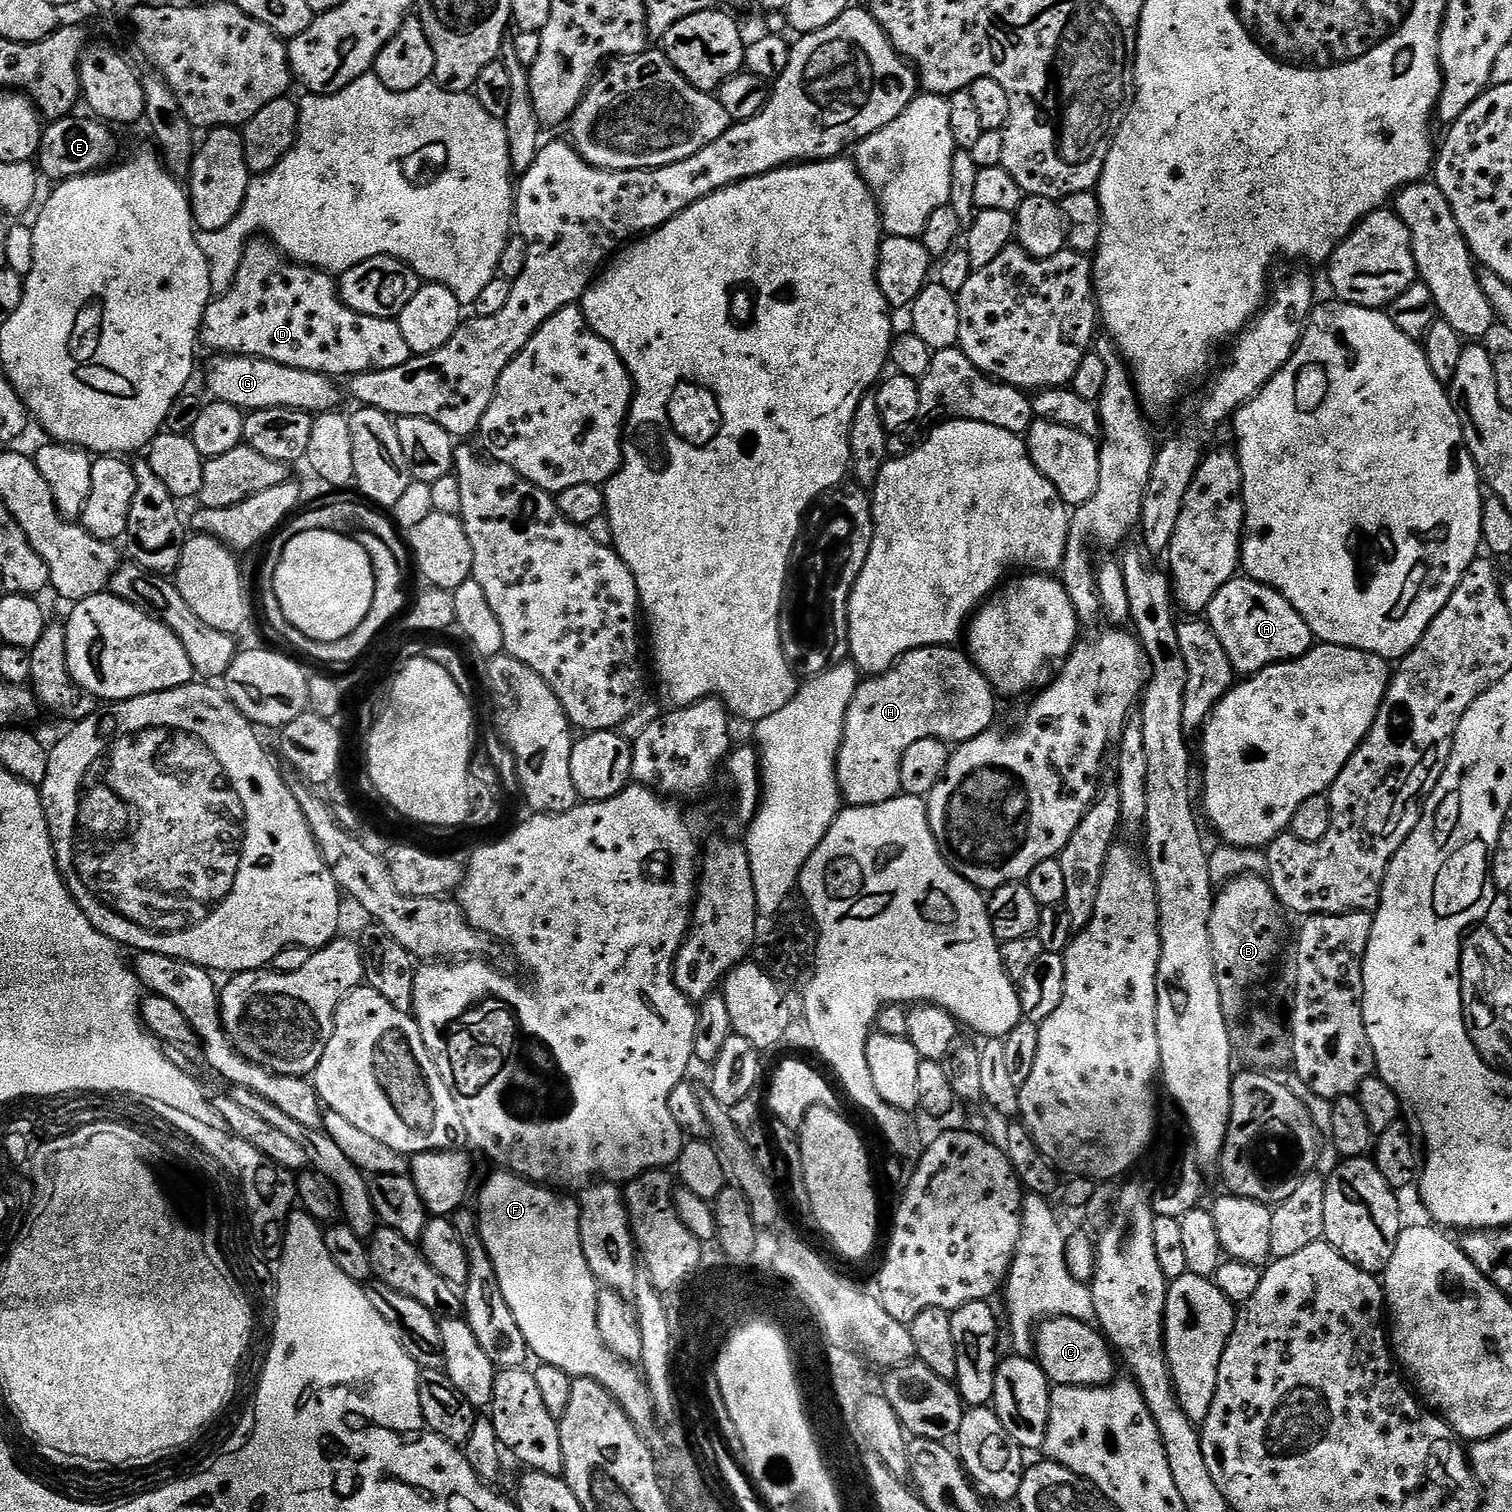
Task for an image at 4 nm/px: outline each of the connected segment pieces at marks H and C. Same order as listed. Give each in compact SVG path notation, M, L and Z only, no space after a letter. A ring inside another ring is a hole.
M956 646L915 648L898 660L893 668L861 679L848 707L844 737L840 743L840 751L836 753L840 794L851 807L874 806L878 802L890 802L901 795L902 754L906 754L906 750L910 750L914 742L922 742L922 738L934 738L955 746L964 744L993 727L997 693L980 669L958 649Z
M1053 1316L1037 1327L1034 1333L1034 1356L1049 1381L1056 1386L1107 1386L1117 1375L1117 1361L1107 1339L1091 1323L1069 1316Z

